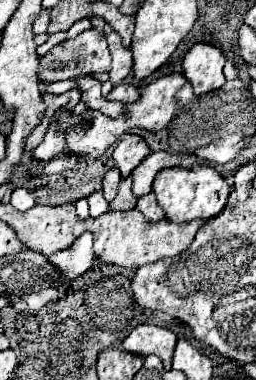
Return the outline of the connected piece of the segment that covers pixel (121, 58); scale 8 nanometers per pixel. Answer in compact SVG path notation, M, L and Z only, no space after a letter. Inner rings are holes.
M92 17L90 21L92 21L92 27L96 27L106 37L106 41L108 41L108 49L110 49L110 55L112 55L110 81L112 81L112 85L118 85L132 71L132 53L122 47L120 35L104 19Z

